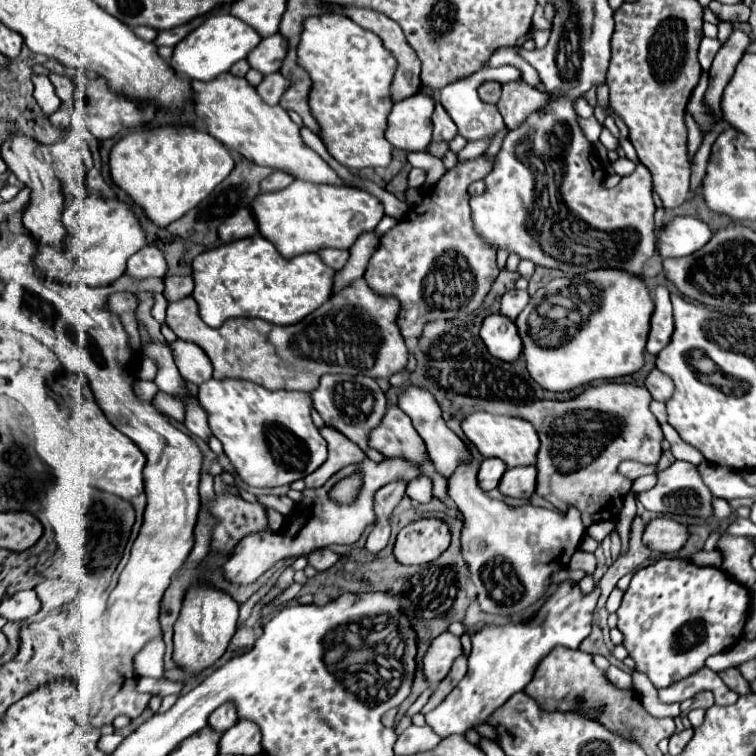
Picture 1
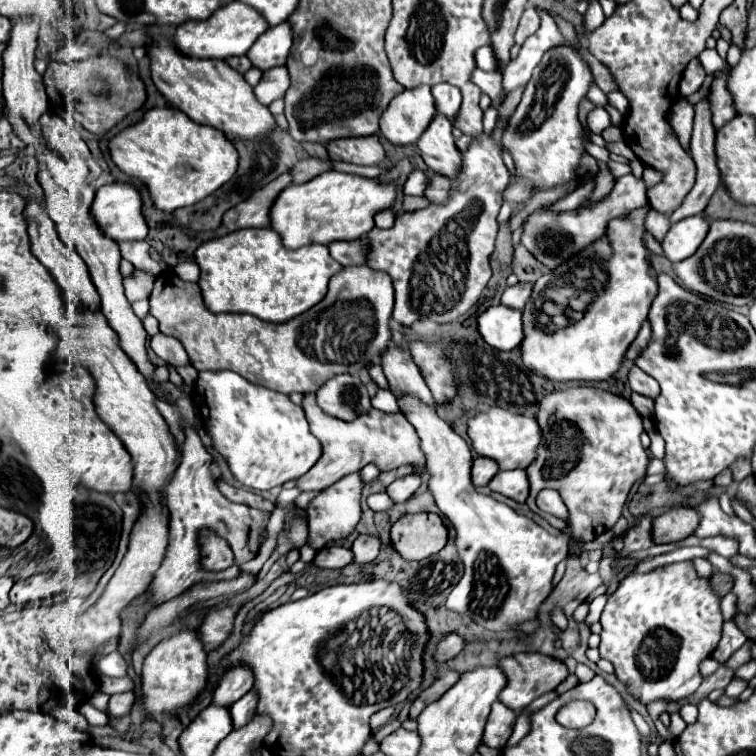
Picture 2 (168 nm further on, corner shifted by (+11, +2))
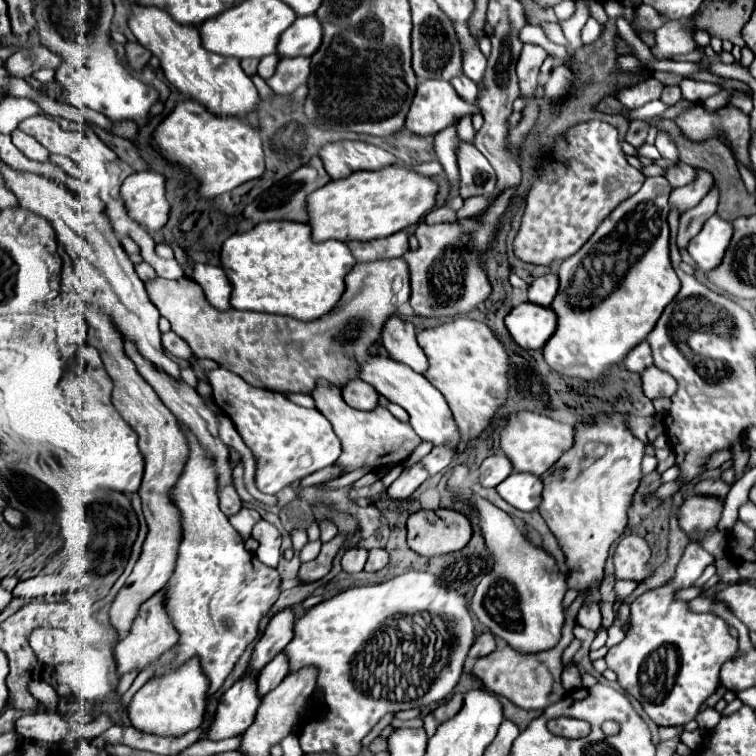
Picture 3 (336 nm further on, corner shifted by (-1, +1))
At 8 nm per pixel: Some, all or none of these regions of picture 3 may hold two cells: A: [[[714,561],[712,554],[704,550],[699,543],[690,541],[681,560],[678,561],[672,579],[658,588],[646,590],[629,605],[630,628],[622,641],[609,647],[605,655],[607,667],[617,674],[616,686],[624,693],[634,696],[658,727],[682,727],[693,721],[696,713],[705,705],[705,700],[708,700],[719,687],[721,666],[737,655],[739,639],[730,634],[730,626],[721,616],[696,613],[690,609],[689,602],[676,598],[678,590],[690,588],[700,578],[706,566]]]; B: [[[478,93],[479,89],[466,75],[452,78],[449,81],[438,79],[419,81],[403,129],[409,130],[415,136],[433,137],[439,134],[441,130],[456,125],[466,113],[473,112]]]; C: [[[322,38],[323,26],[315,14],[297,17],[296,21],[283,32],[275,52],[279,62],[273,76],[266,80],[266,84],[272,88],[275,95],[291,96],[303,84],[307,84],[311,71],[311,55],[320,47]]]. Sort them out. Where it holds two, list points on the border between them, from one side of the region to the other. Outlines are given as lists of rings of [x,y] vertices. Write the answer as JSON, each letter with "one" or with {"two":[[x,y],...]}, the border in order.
{"A":"one","B":{"two":[[449,81],[453,89],[465,101],[475,104]]},"C":{"two":[[310,57],[297,55],[295,57],[286,56],[279,59]]}}

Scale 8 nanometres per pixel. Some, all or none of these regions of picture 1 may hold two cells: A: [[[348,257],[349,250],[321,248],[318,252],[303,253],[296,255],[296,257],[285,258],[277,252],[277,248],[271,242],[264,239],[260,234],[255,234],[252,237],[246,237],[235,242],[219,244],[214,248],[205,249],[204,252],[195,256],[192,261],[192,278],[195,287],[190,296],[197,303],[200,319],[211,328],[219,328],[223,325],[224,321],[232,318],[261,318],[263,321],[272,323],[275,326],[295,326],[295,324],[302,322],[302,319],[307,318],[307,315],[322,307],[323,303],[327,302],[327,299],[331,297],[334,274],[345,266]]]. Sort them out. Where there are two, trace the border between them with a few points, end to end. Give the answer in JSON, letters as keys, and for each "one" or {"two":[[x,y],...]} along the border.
{"A":{"two":[[318,252],[318,256],[335,272]]}}

